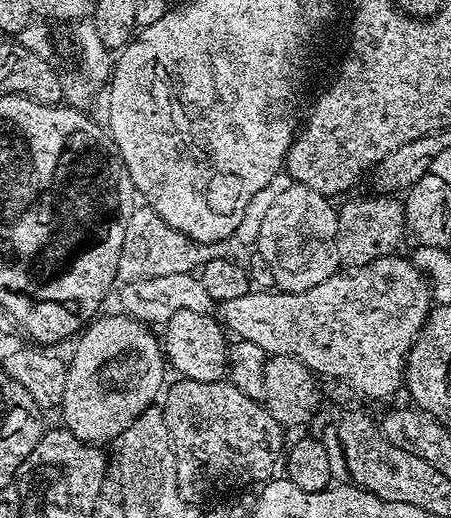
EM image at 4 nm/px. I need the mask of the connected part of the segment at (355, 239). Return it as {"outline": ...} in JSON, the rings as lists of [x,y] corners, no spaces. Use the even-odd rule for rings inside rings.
{"outline":[[[358,196],[338,208],[338,259],[343,265],[370,264],[381,256],[389,256],[407,235],[406,206],[394,196]]]}

